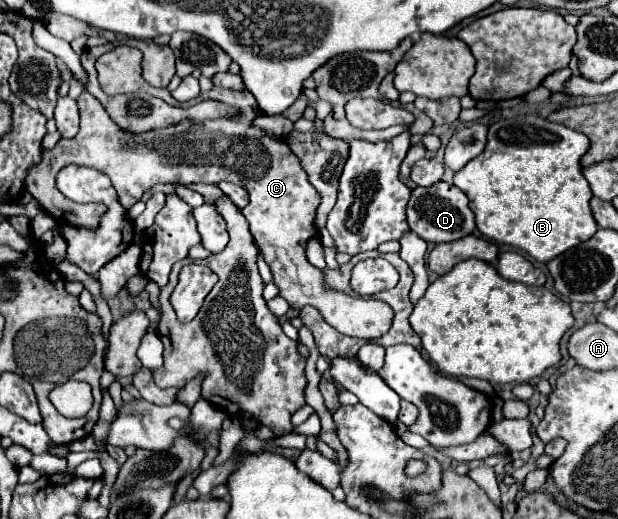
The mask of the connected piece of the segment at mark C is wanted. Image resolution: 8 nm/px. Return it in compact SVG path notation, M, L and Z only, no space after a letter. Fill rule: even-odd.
M213 87L211 91L201 93L197 99L193 99L191 105L197 105L197 103L207 101L207 99L221 101L221 103L227 103L227 105L239 109L241 117L233 115L233 117L219 117L219 119L205 119L205 121L183 119L181 123L175 123L175 125L169 125L169 127L163 127L163 129L145 131L145 133L131 133L131 131L121 129L119 125L113 125L113 121L109 119L109 115L101 107L101 103L91 93L83 91L77 99L77 105L79 105L79 111L81 111L79 133L71 139L61 139L51 151L43 151L41 161L31 165L29 171L27 171L25 191L29 191L37 199L37 203L61 225L65 225L65 223L75 225L77 223L77 225L85 225L85 227L97 227L97 221L105 213L105 207L81 205L81 203L73 203L69 199L63 199L59 189L55 187L55 175L61 167L65 167L69 163L77 163L77 165L85 165L85 167L93 167L97 171L103 171L111 179L113 187L117 189L117 199L125 209L131 209L147 189L151 189L153 185L159 185L159 183L173 183L173 185L209 183L211 185L211 183L215 183L215 179L229 179L229 181L241 185L249 193L249 205L245 209L241 209L241 213L249 221L251 235L255 237L255 243L259 245L259 249L265 255L267 265L271 267L273 283L279 287L279 295L293 309L303 309L305 305L313 305L323 315L323 319L343 335L361 337L361 339L367 339L367 341L375 341L375 339L383 337L389 331L389 325L393 321L393 311L389 309L389 305L385 305L383 301L353 297L353 295L347 295L343 291L331 289L325 283L325 271L313 267L307 261L305 247L301 245L301 241L306 240L307 231L308 240L317 237L319 234L317 227L315 227L315 209L319 205L319 193L307 181L307 173L301 169L299 159L293 155L293 151L289 149L289 145L285 141L273 141L261 129L251 127L253 117L259 115L255 97L249 91L233 91L233 89L225 89L225 87Z

